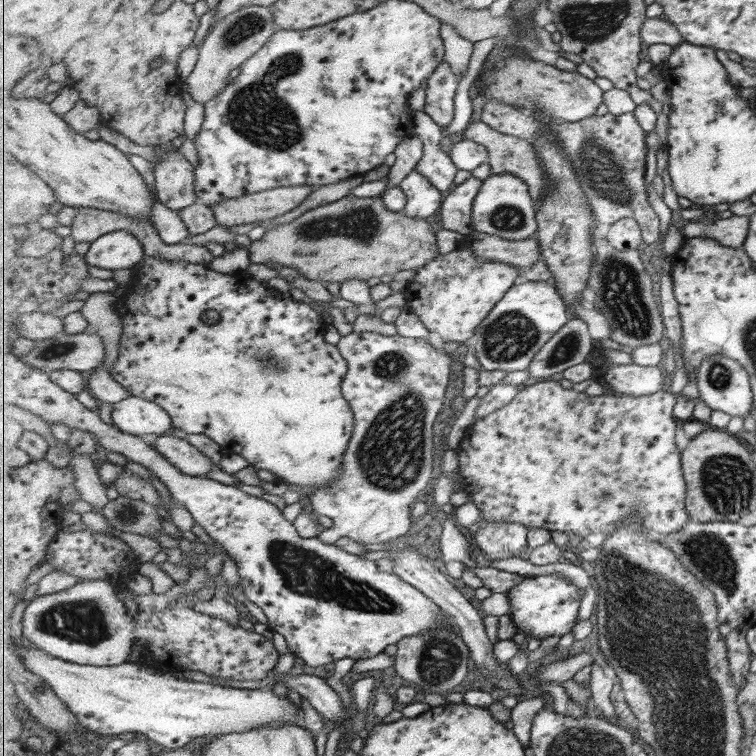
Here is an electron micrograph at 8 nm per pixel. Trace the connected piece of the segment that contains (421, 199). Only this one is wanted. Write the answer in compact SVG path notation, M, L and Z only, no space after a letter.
M417 169L404 178L400 187L408 196L408 204L403 213L411 218L425 219L433 216L444 201L441 191Z

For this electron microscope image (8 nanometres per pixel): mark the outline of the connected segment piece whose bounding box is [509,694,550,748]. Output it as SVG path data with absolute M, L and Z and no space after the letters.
M547 694L533 697L532 699L521 699L515 706L510 709L509 725L512 732L515 732L515 737L519 738L519 742L522 742L526 747L531 747L531 732L532 722L535 715L548 706L550 699Z

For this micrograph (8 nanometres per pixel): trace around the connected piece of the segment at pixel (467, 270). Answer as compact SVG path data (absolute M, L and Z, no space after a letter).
M468 241L450 253L439 255L416 273L405 290L409 310L419 316L427 330L438 333L443 341L464 344L475 336L479 324L483 324L496 309L521 273L515 265L478 257Z

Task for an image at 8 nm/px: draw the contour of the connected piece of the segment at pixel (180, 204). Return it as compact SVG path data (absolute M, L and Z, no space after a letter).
M171 151L154 164L157 196L173 210L180 211L199 202L194 167L183 152Z

